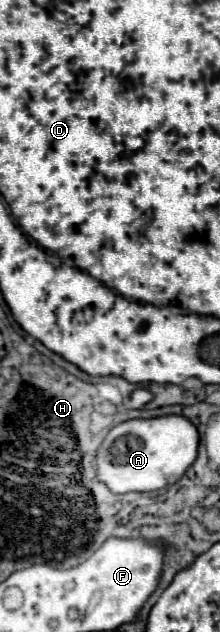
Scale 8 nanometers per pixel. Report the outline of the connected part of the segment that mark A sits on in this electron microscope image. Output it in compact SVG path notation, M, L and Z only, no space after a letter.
M180 415L132 419L110 429L96 455L96 479L112 493L148 493L176 483L196 461L198 431Z

